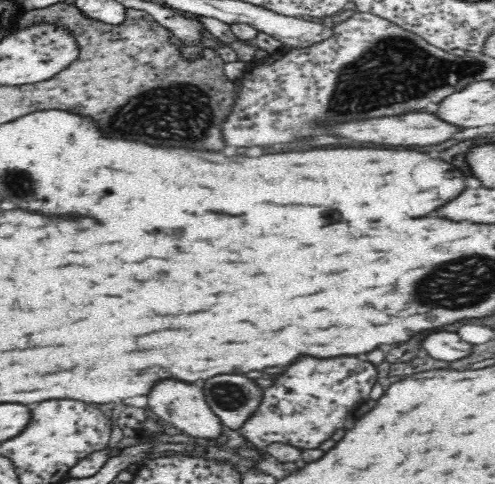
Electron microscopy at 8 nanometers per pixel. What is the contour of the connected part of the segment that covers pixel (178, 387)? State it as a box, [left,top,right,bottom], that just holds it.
[148,380,224,440]

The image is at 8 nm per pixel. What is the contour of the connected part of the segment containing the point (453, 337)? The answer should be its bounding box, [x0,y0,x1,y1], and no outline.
[422,332,472,362]

